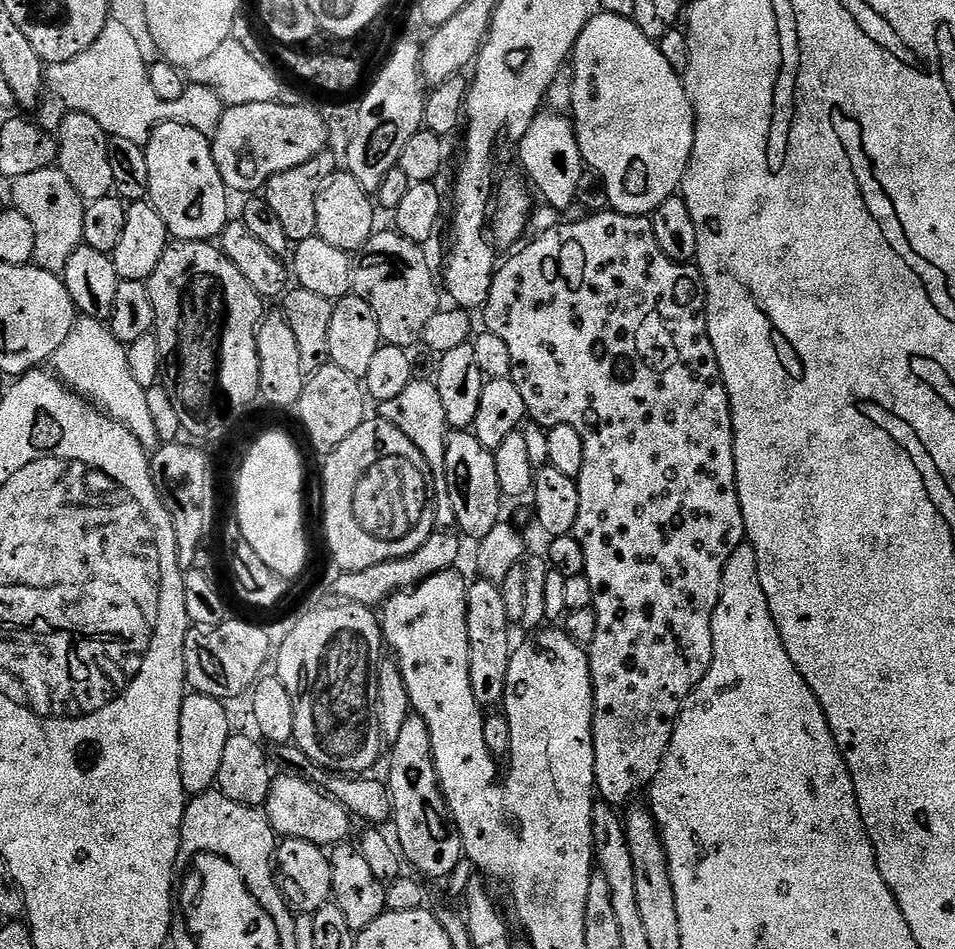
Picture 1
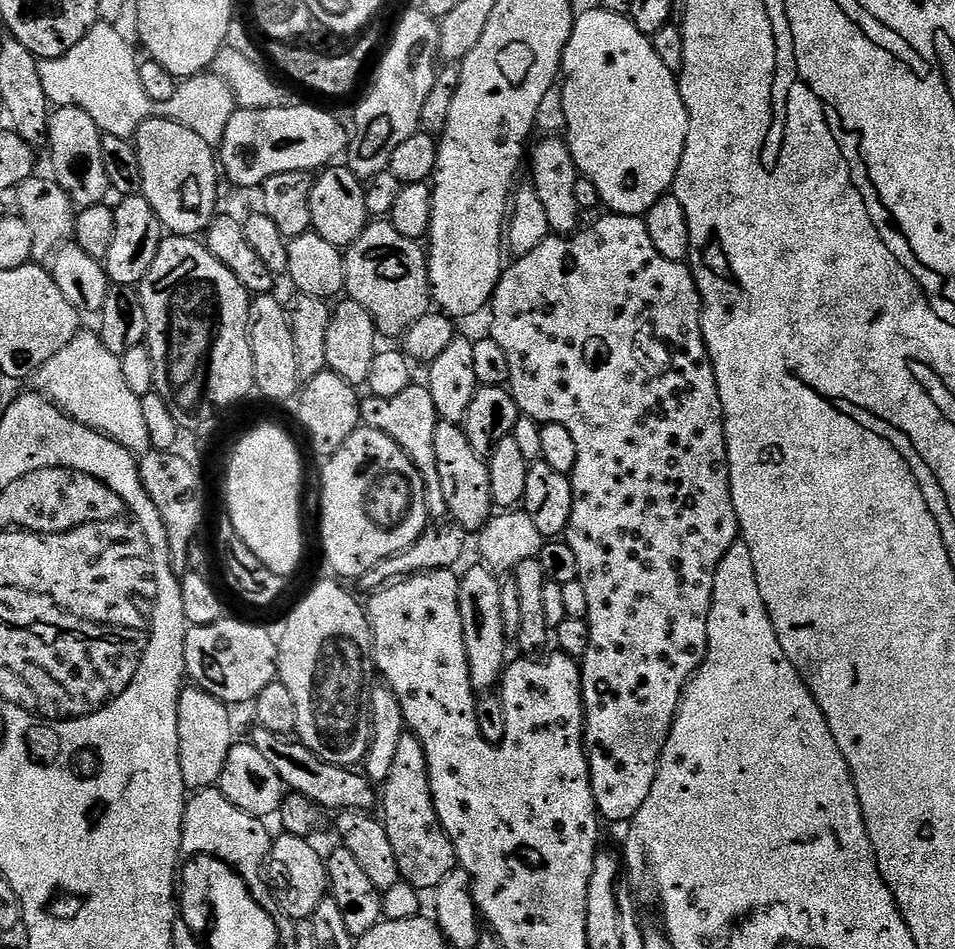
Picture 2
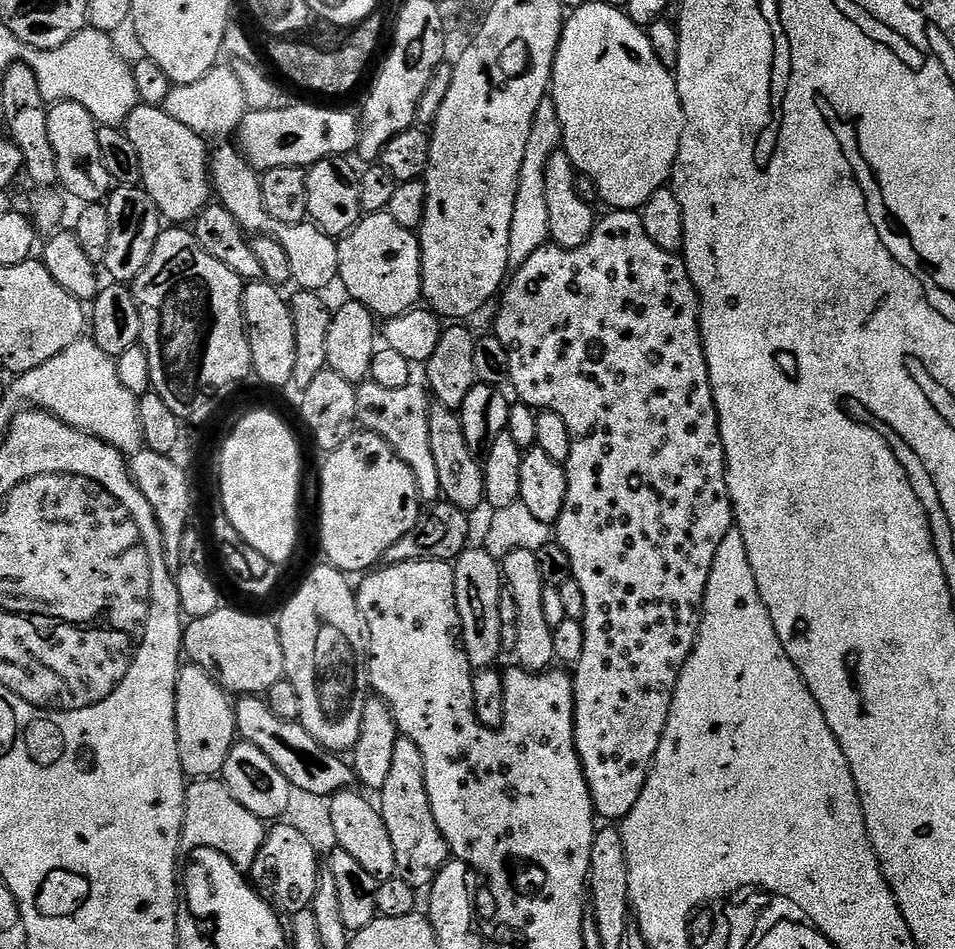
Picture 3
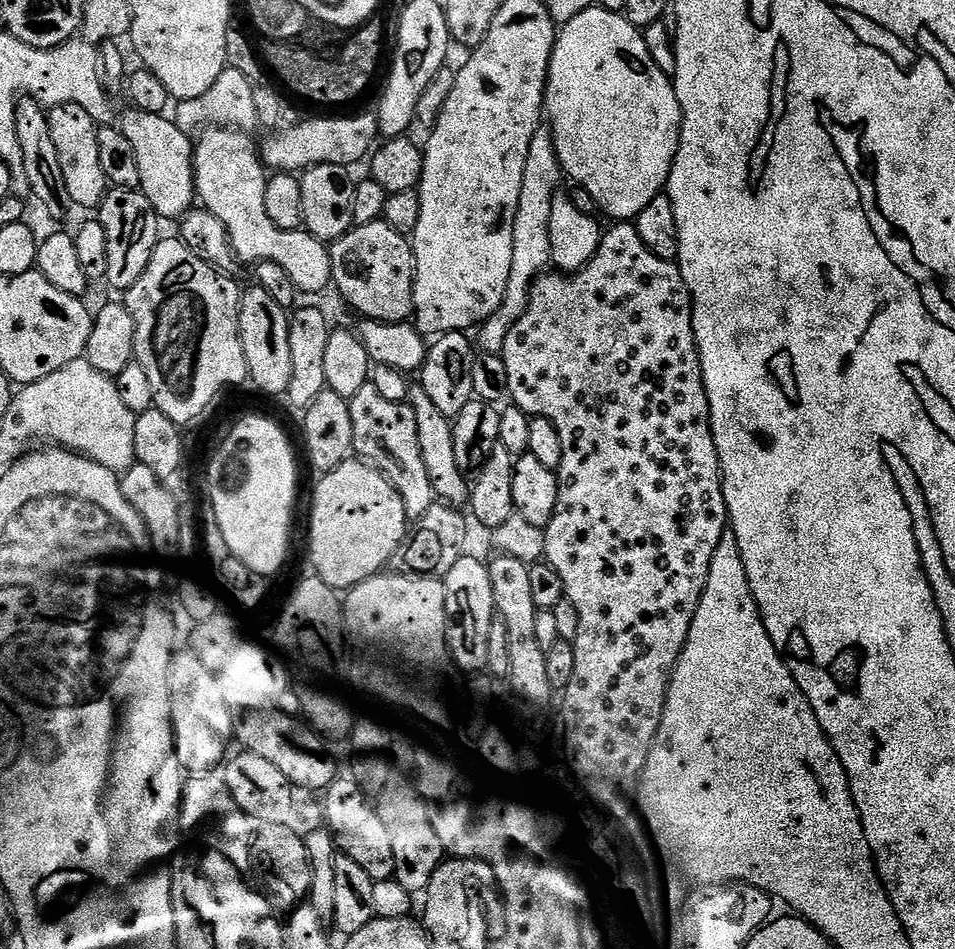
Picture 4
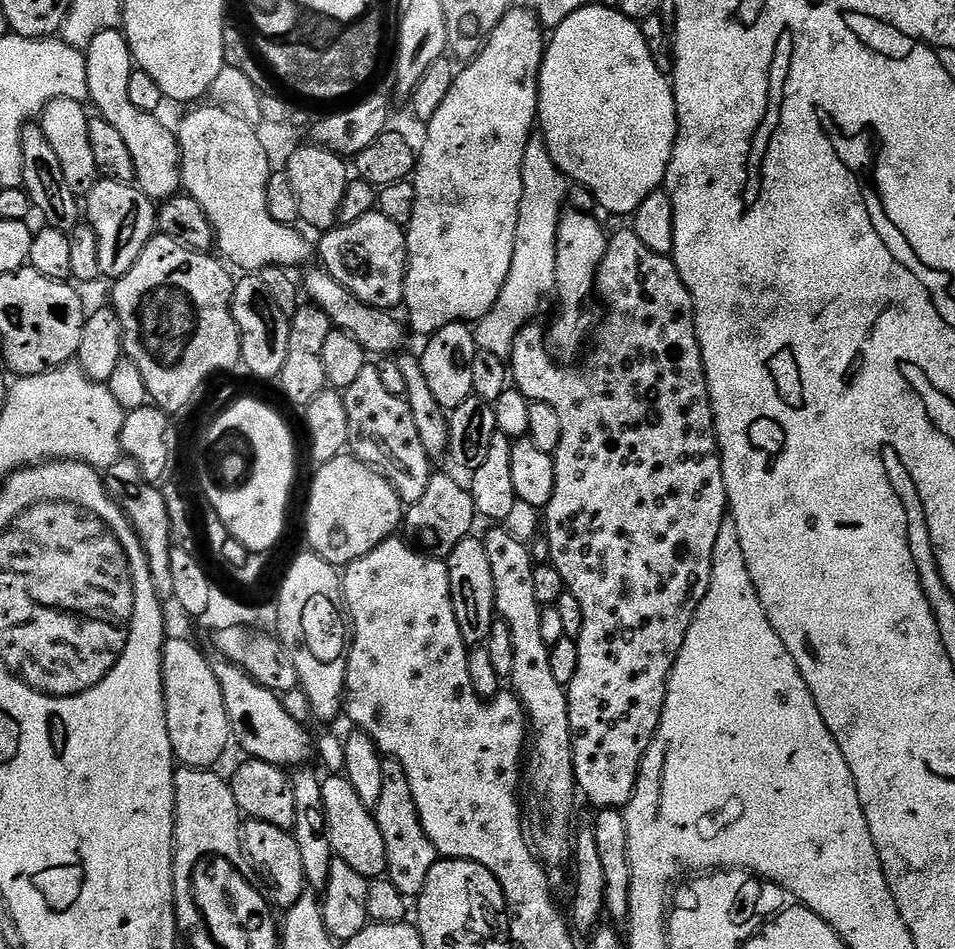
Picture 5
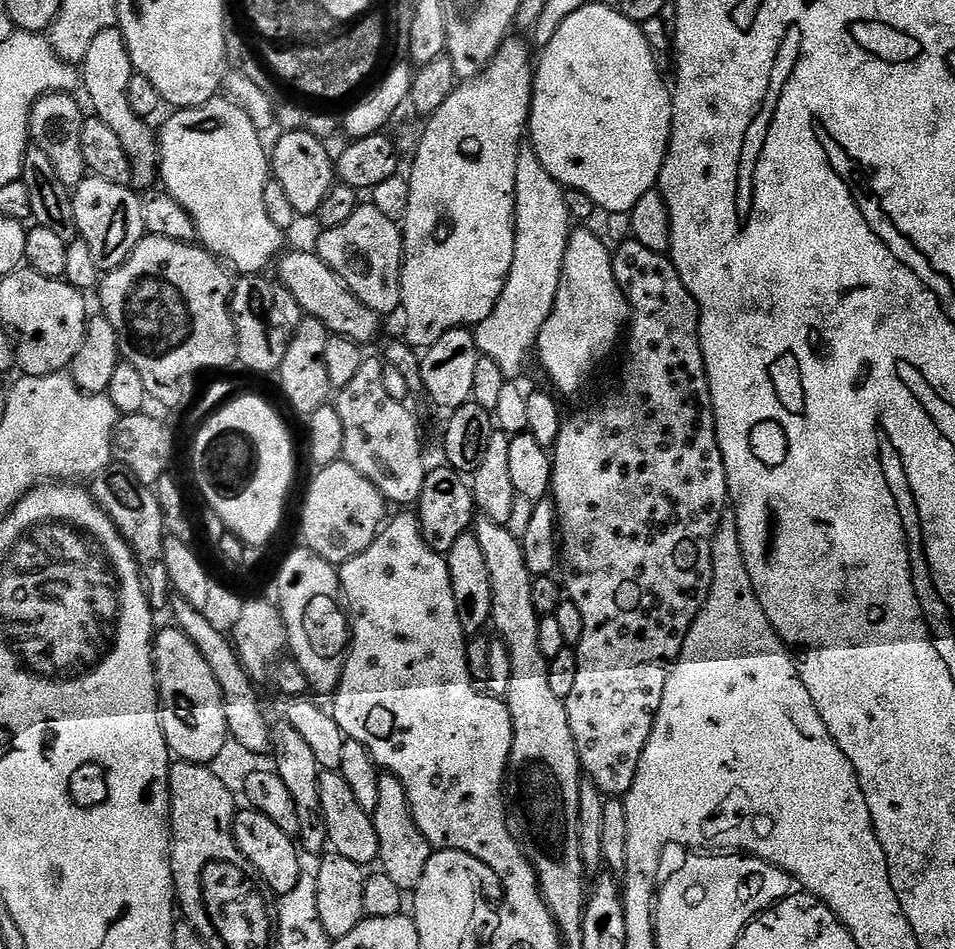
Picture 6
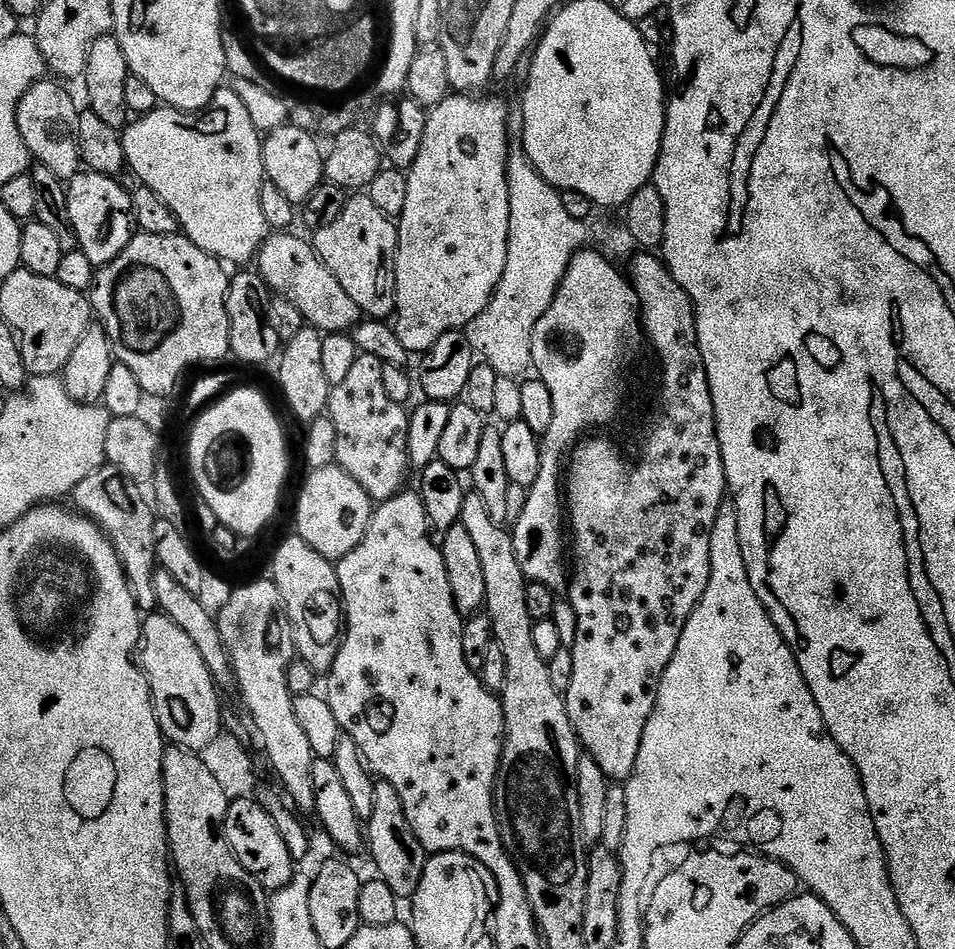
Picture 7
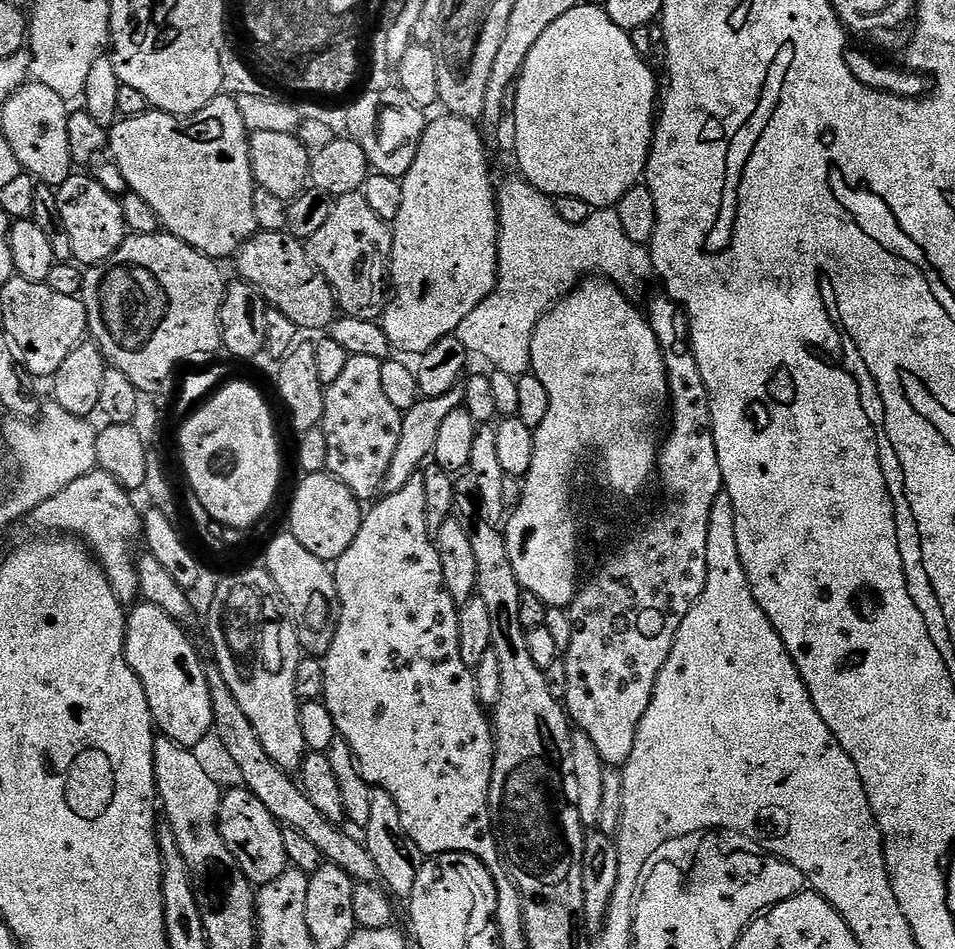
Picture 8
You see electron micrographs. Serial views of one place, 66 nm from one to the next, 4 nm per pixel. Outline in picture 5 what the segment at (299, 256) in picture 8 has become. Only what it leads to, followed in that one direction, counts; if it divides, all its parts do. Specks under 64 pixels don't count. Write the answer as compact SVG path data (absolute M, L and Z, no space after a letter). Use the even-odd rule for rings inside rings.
M316 266L313 272L305 274L302 288L307 299L327 314L333 329L350 334L350 338L354 338L354 342L358 342L365 352L376 357L384 356L387 352L397 351L396 353L399 353L401 351L399 348L404 344L405 325L401 321L400 325L392 317L395 315L391 311L370 306L359 300L354 294L350 294L350 290L346 290L346 286L339 284L332 275L324 271L323 267Z

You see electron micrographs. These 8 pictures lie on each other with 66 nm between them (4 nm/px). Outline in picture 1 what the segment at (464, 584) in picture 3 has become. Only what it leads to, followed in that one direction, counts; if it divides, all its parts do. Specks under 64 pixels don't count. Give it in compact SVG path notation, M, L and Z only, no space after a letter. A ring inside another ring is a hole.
M476 578L468 585L466 594L466 630L470 642L470 690L474 690L474 698L481 709L488 710L491 704L499 705L504 698L506 690L506 674L510 670L510 662L514 651L512 636L508 633L510 621L506 618L506 606L502 603L500 585Z

